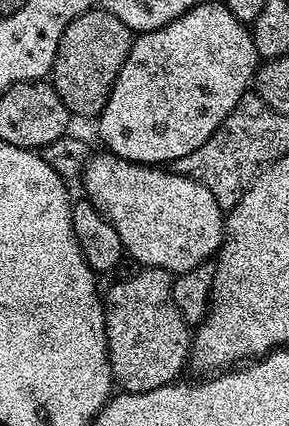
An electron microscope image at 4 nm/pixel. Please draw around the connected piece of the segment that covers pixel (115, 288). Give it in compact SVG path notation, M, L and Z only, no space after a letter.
M148 266L132 279L112 281L107 294L105 290L103 315L111 376L128 394L169 386L182 375L183 365L188 365L193 330L173 304L172 281L170 270Z

